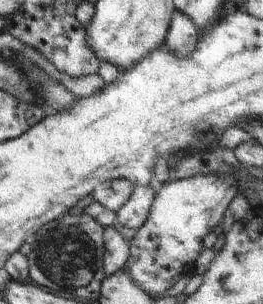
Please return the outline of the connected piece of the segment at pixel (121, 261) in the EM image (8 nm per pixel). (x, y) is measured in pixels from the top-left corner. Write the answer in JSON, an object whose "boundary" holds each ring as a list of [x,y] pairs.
{"boundary":[[[116,224],[108,226],[104,232],[104,240],[106,240],[106,276],[114,276],[118,270],[128,266],[128,260],[132,256],[132,240],[128,240],[124,236],[124,226]]]}

